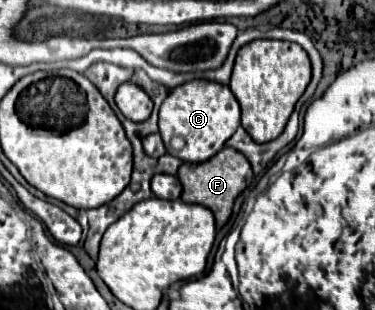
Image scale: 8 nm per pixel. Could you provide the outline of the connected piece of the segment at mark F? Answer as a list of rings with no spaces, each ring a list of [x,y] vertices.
[[[224,147],[220,153],[204,163],[182,163],[178,169],[178,179],[182,183],[182,201],[208,207],[214,213],[218,227],[226,225],[232,215],[232,205],[236,197],[252,183],[252,177],[254,175],[248,159],[232,147]]]

